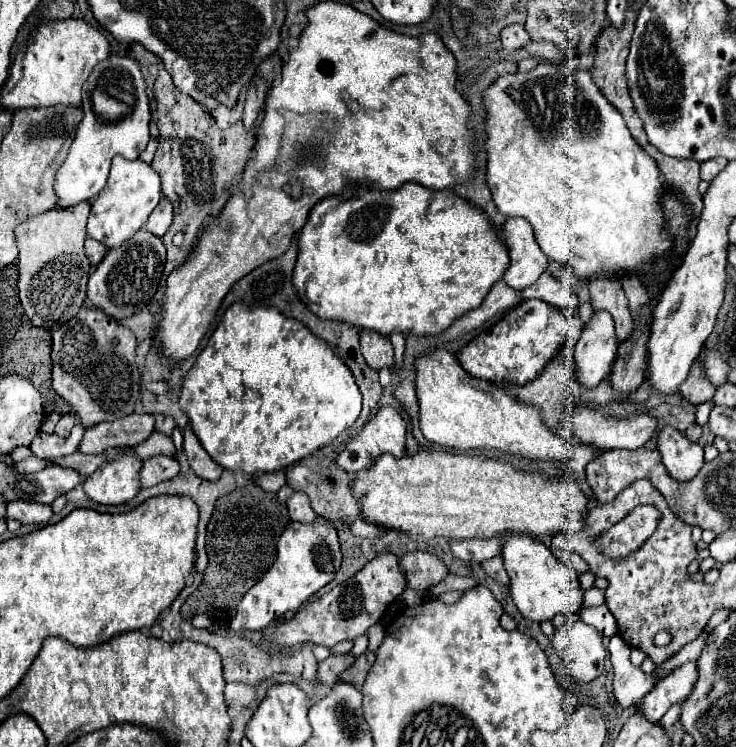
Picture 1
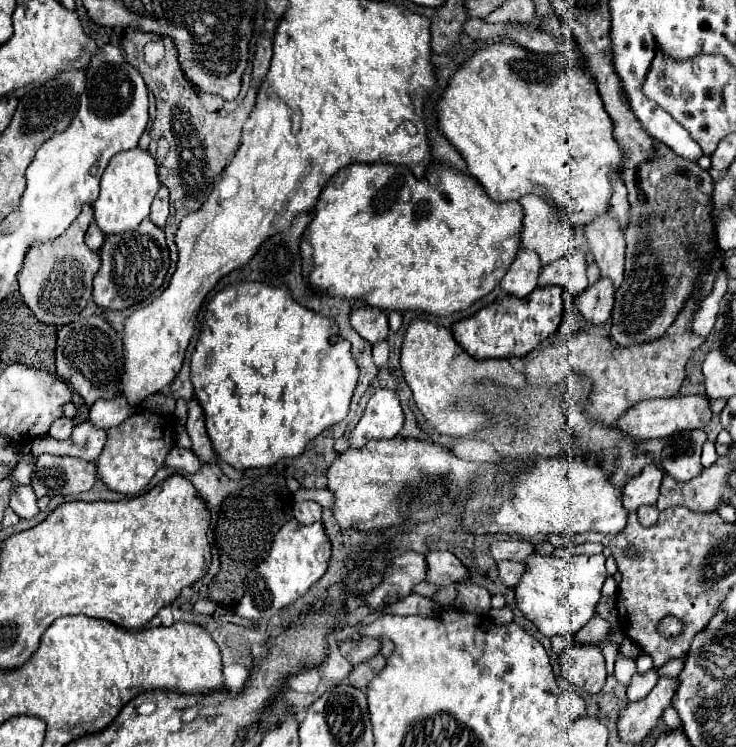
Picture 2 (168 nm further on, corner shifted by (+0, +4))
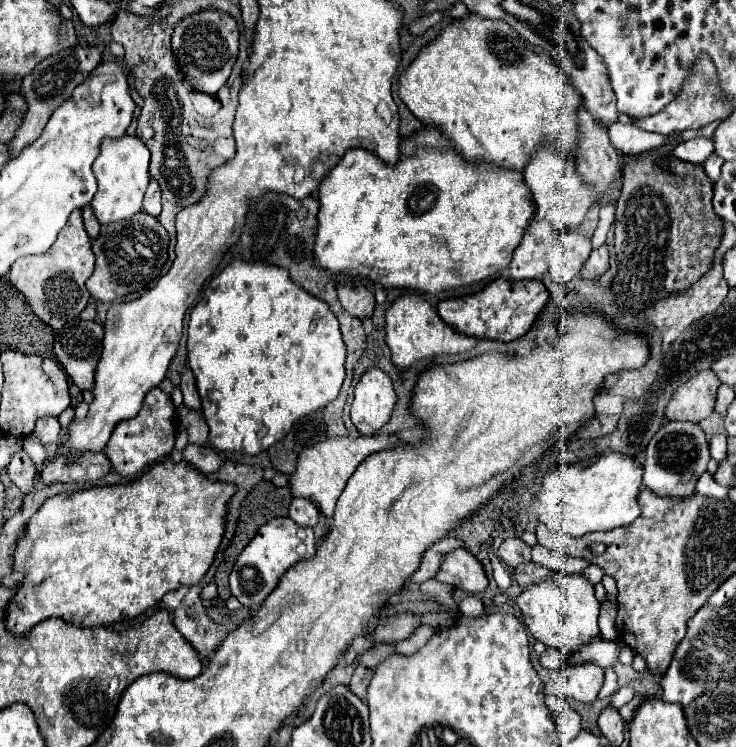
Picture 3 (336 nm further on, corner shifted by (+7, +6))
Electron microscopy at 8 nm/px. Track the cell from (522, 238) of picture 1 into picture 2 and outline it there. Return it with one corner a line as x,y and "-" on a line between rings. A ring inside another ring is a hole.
534,194
520,198
520,204
524,208
520,248
534,250
542,266
556,262
570,248
576,230
568,224
558,224
552,208

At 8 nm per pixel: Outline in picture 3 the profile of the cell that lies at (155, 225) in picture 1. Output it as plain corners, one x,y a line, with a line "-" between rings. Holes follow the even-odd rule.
155,178
149,180
149,186
147,186
147,192
145,192
145,198
143,198
143,210
151,216
159,216
161,212
161,188
157,184

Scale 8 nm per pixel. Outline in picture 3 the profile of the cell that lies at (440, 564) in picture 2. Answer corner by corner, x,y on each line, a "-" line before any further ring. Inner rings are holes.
457,548
447,554
439,574
435,576
439,582
461,588
469,594
479,594
489,586
483,564
465,548

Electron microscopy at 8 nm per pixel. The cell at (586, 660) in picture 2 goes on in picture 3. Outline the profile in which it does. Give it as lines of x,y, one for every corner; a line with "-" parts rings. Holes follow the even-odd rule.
581,664
573,668
563,668
555,674
555,686
563,696
575,698
579,702
593,702
603,686
603,668
597,664

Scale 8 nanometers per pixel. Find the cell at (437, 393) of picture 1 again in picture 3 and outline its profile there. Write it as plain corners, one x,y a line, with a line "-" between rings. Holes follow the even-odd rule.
403,294
393,300
393,304
385,312
385,342
391,348
393,362
399,368
407,368
413,362
427,358
427,356
439,356
439,354
461,354
475,346
473,336
459,334
455,328
445,324
437,310
419,294

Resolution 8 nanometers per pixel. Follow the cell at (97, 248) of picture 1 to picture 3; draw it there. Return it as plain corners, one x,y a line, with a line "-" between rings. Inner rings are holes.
85,206
85,208
83,208
83,222
85,222
87,234
89,234
91,238
97,238
97,234
99,234
99,222
95,220
91,206

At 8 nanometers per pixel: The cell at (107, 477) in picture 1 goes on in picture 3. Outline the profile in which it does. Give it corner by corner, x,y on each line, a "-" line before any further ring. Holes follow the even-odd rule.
151,388
145,396
145,402
141,404
139,414
115,426
115,432
111,434
109,444
105,446
105,454
111,460
111,466
115,472
119,472
121,476
133,478
143,470
147,470
157,460
173,452
175,432
177,432
177,418
175,418
175,404
171,396
165,394
161,388

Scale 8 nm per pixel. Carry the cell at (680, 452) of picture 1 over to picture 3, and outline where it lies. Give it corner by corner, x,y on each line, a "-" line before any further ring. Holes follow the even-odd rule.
669,422
661,426
661,430
655,434
655,438
645,450
643,486
655,492
657,496
685,500
695,494
695,484
699,476
707,470
707,462
709,444
705,440
705,432
693,422

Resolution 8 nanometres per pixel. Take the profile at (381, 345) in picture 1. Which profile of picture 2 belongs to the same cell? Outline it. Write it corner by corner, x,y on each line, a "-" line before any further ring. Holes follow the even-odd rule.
370,306
358,308
352,312
350,322
352,322
352,328
370,344
376,344
388,338
388,330
390,330
388,318
386,314
382,314
382,310
376,310

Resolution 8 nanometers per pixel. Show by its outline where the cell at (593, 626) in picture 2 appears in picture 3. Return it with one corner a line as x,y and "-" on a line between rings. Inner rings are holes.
547,648
547,650
539,656
539,664
541,664
545,670
555,672
555,670
559,670
559,668
563,666
563,660
565,660
565,658
567,658
567,656
561,656
559,650

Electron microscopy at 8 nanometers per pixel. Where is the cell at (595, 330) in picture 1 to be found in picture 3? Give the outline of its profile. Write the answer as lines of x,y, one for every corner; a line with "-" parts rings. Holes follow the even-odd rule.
603,244
601,248
593,250
591,256
587,258
583,270
581,270
581,276
585,280
591,280
591,278
599,278
601,274
605,274
609,268
609,250
607,250
607,244

